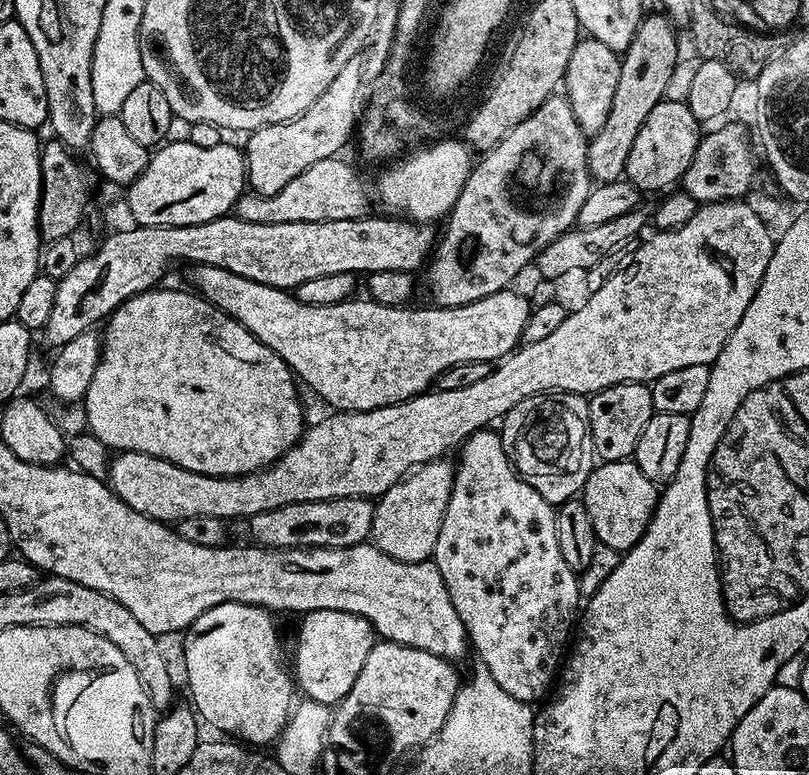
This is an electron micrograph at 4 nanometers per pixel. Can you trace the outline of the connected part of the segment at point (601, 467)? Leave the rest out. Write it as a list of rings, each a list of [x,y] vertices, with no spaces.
[[[635,459],[606,460],[597,463],[589,472],[588,481],[584,484],[582,499],[590,514],[590,522],[594,522],[594,534],[597,541],[600,544],[610,546],[615,552],[623,554],[634,547],[642,538],[644,531],[648,529],[648,524],[656,509],[658,488],[650,478],[646,478],[646,474],[642,474],[642,470],[637,466]]]

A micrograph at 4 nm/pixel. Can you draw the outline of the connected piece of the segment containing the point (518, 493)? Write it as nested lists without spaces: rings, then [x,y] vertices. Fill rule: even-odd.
[[[481,430],[475,432],[473,436],[464,441],[459,452],[460,464],[458,460],[454,468],[456,477],[454,478],[454,486],[450,490],[450,502],[446,506],[446,518],[442,518],[442,530],[438,530],[434,563],[442,574],[442,582],[450,594],[450,602],[454,602],[454,610],[458,610],[458,618],[462,618],[464,629],[468,631],[468,642],[471,651],[473,653],[476,651],[480,655],[478,657],[479,663],[484,664],[486,670],[490,670],[494,682],[498,682],[498,686],[502,686],[502,690],[506,690],[506,694],[510,694],[519,700],[537,702],[536,700],[541,699],[540,701],[543,701],[553,687],[554,677],[561,667],[562,657],[565,655],[566,645],[569,643],[568,631],[571,628],[573,631],[574,621],[577,619],[578,609],[582,604],[580,581],[577,573],[572,572],[570,566],[566,566],[566,558],[562,558],[562,550],[558,550],[558,534],[556,533],[557,509],[548,504],[546,498],[542,498],[542,494],[538,494],[538,490],[534,490],[534,486],[527,484],[523,476],[513,468],[512,461],[509,460],[500,441],[499,431]]]

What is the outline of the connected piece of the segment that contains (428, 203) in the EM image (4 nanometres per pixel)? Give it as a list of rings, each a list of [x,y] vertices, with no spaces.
[[[450,139],[425,143],[409,151],[403,158],[389,163],[381,171],[385,172],[381,174],[380,181],[374,184],[374,188],[378,193],[379,203],[381,200],[388,207],[385,209],[389,213],[417,222],[433,222],[432,220],[443,221],[452,211],[462,186],[472,172],[474,156],[463,139]]]

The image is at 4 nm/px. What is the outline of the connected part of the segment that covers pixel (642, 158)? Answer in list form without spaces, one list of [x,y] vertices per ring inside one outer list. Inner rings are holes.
[[[659,100],[654,110],[650,110],[646,122],[642,122],[642,130],[638,130],[638,138],[634,138],[634,146],[630,146],[624,176],[644,194],[660,191],[663,193],[671,189],[675,185],[672,183],[675,180],[677,183],[683,177],[694,158],[694,150],[702,139],[700,128],[702,128],[701,121],[694,118],[687,103]]]

